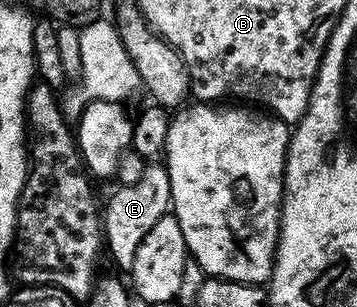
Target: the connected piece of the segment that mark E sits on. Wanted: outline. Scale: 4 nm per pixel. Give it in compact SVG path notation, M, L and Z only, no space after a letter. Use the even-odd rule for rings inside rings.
M146 164L143 179L130 185L118 184L117 190L109 197L109 202L103 205L103 245L113 256L113 261L125 271L132 270L135 263L135 251L139 251L139 243L147 239L151 227L159 223L171 209L171 179L164 164Z

